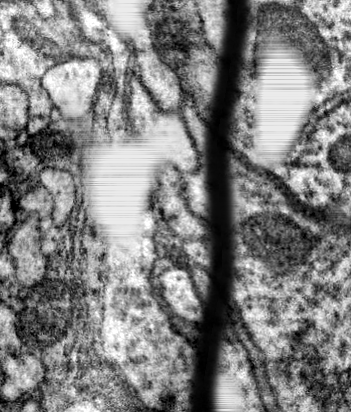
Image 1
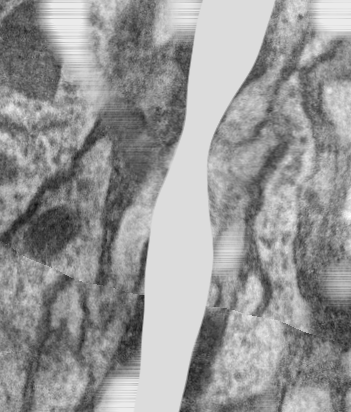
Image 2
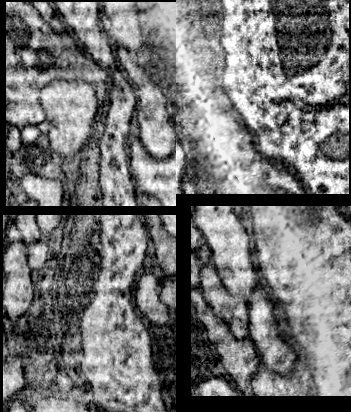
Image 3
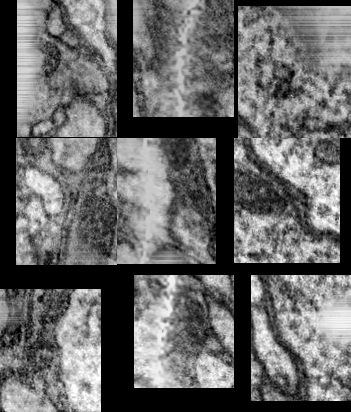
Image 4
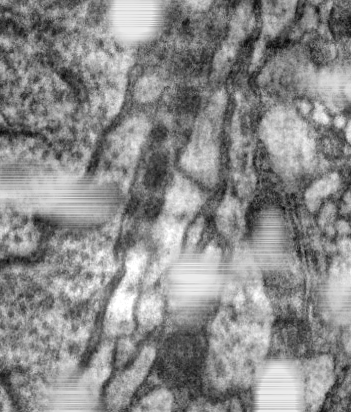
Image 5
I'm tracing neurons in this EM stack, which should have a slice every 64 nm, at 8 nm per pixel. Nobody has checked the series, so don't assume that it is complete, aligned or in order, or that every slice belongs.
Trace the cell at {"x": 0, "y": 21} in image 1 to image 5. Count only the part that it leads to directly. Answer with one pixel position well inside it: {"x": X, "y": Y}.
{"x": 350, "y": 41}

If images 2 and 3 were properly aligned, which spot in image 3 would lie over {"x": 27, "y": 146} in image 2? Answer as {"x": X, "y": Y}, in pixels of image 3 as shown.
{"x": 314, "y": 122}

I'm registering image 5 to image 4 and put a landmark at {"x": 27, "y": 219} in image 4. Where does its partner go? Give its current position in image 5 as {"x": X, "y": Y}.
{"x": 337, "y": 220}

